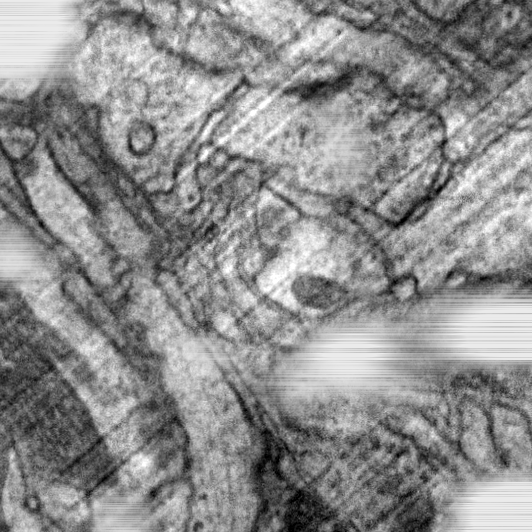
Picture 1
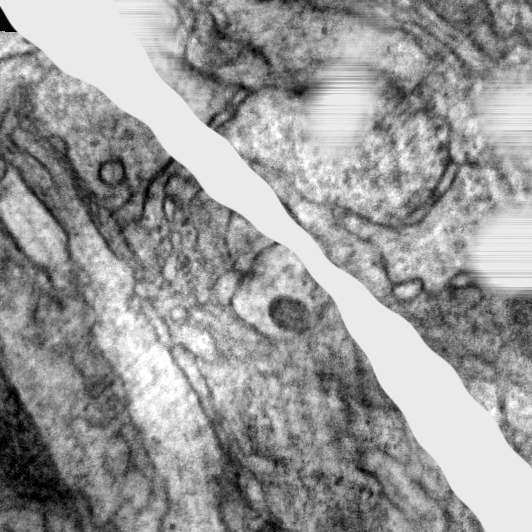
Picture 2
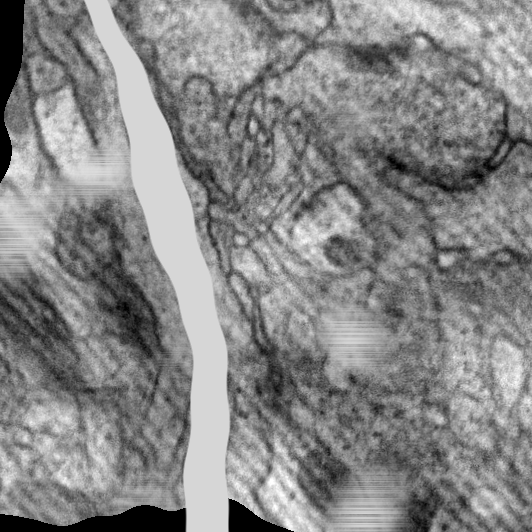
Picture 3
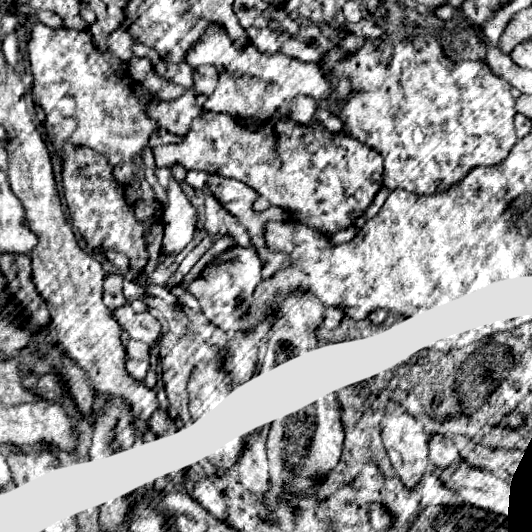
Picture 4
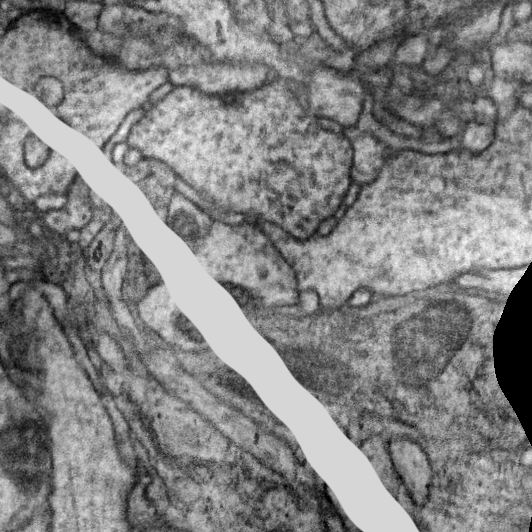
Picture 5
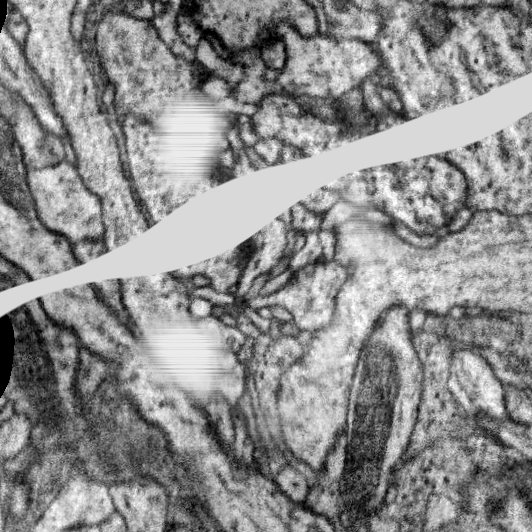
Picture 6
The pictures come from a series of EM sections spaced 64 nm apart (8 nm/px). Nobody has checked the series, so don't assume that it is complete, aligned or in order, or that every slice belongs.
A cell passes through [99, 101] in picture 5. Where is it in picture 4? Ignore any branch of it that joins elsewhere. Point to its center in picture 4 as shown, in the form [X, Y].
[73, 81]

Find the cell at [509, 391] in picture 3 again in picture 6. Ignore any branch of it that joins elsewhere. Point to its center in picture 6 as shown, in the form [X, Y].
[472, 382]

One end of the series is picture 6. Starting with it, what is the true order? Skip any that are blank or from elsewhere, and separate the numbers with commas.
6, 4, 3, 2, 1, 5

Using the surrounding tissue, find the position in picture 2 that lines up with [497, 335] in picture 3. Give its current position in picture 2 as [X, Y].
[464, 355]

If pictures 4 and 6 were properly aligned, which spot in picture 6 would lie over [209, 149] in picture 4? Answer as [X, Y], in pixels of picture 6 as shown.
[275, 125]

